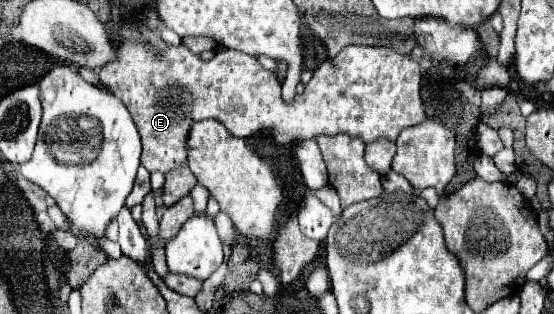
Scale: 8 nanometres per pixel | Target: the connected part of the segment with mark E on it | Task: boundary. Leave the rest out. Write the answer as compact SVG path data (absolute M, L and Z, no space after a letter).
M124 27L122 43L118 47L116 61L104 65L100 71L100 81L106 89L116 95L126 109L130 111L138 133L142 137L142 165L154 173L168 173L186 163L186 137L190 123L196 119L218 119L226 125L226 129L236 137L250 137L256 131L268 127L272 129L274 141L279 145L289 145L300 139L314 139L318 135L338 135L348 133L350 137L358 137L364 143L374 143L376 139L396 141L398 133L406 127L418 125L426 121L422 97L420 97L421 69L418 61L410 55L400 55L390 47L366 47L366 45L350 45L342 49L334 59L324 61L312 75L306 85L302 97L296 97L292 103L284 103L280 97L280 81L276 75L264 69L256 57L226 49L216 53L208 63L198 55L190 53L184 45L172 47L166 45L154 31L148 29L132 29Z

